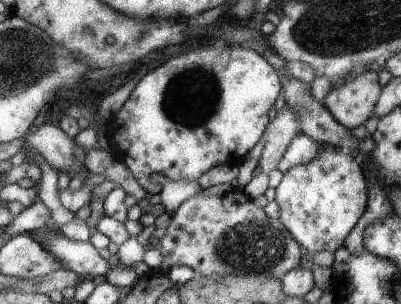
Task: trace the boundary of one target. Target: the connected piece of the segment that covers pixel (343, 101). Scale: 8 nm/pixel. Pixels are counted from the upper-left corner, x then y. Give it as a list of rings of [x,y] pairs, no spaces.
[[[367,70],[346,82],[332,85],[323,104],[345,128],[354,129],[371,118],[381,92],[378,72]]]

